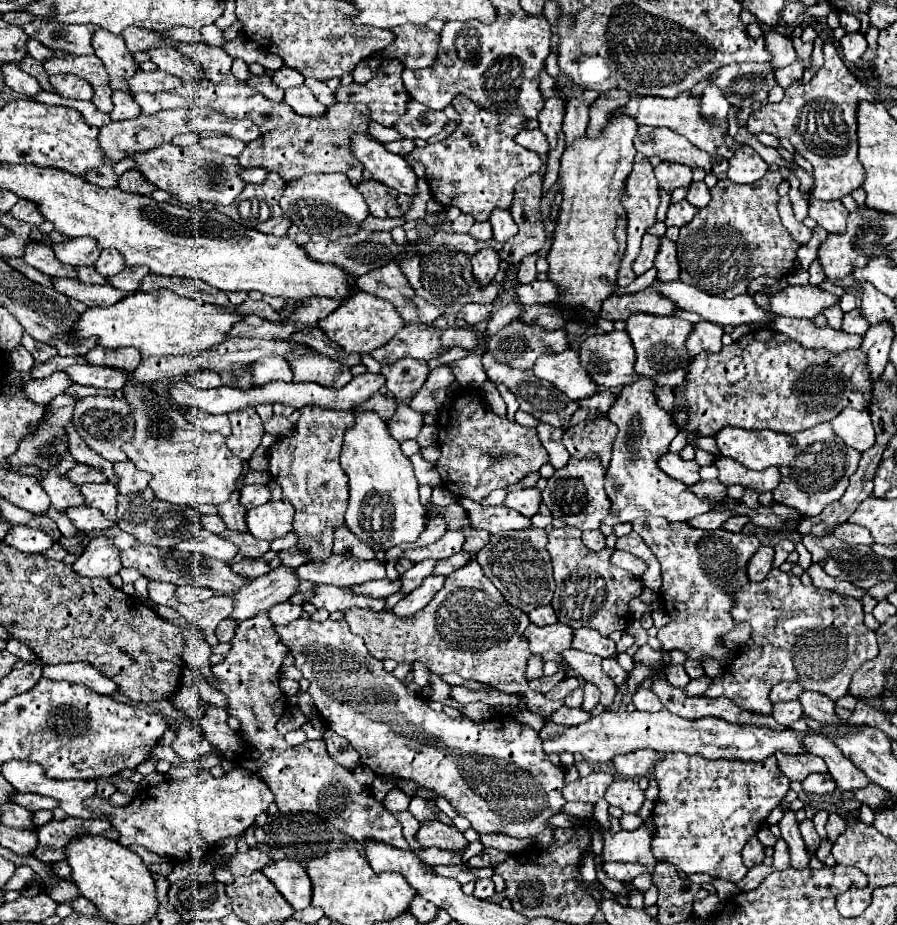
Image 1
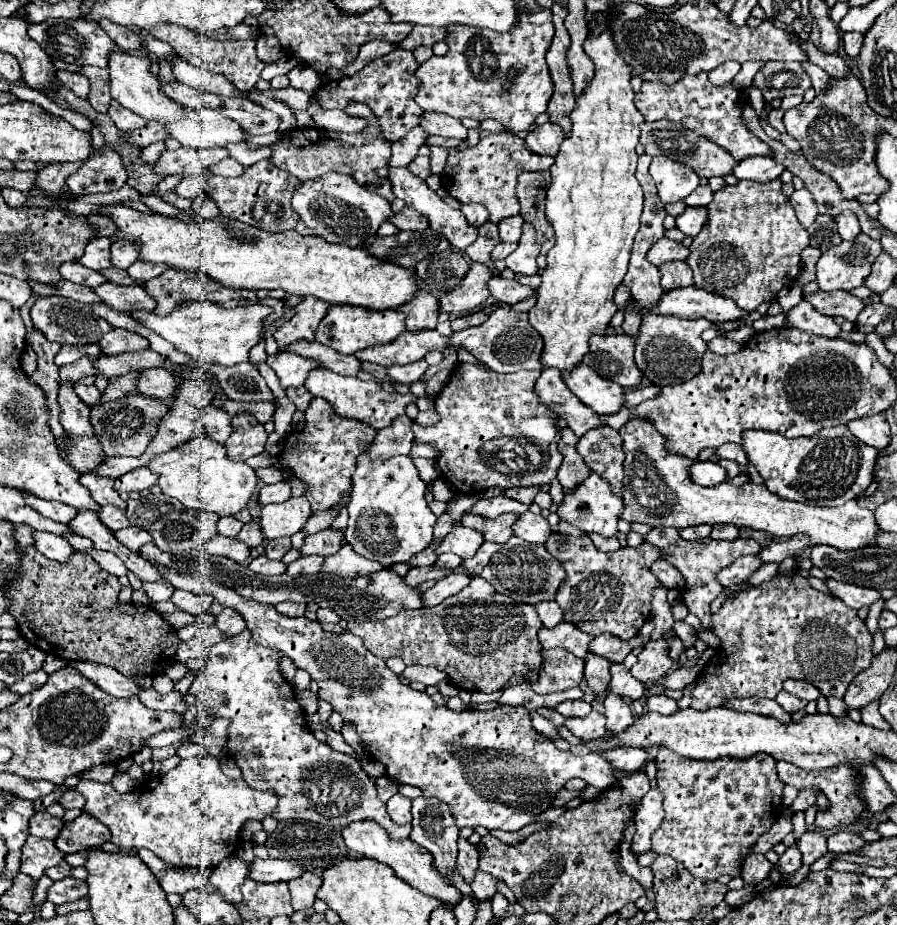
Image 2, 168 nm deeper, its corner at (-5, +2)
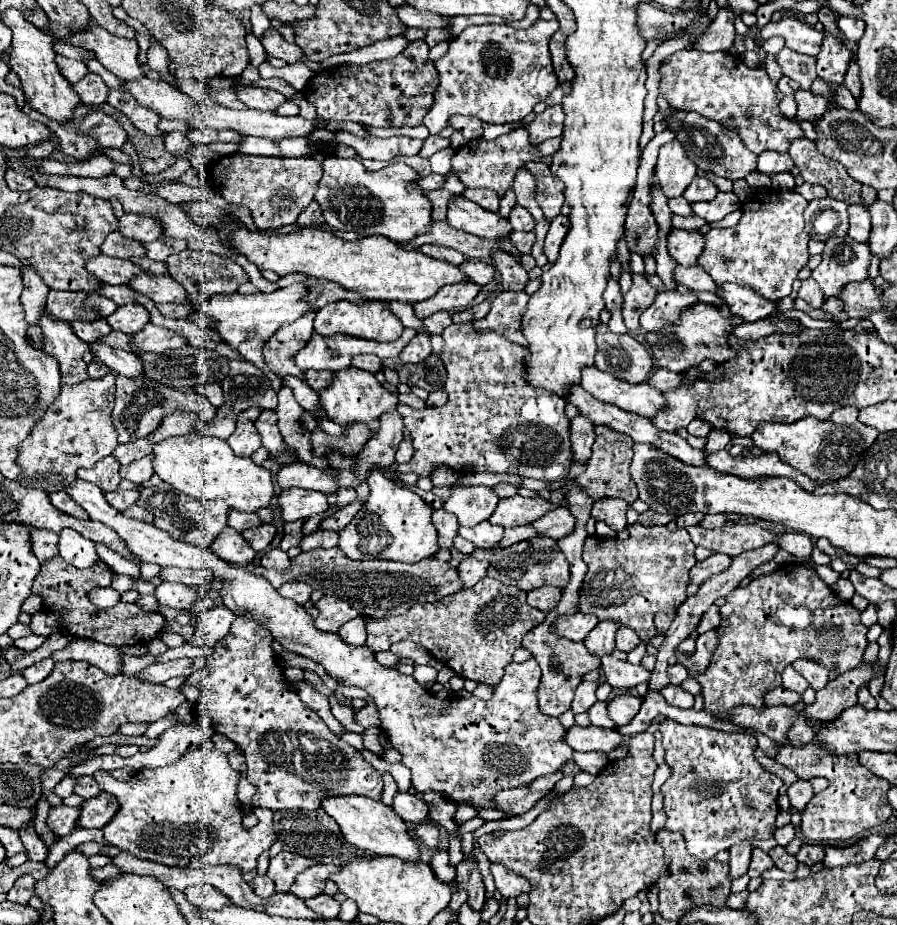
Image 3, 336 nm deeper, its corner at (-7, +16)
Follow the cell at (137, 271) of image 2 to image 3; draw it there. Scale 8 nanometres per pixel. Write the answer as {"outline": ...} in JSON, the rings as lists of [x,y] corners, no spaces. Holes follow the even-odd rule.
{"outline":[[[158,238],[154,242],[146,242],[146,256],[150,260],[166,260],[170,254],[178,254],[186,250],[186,240],[174,240],[174,238]]]}

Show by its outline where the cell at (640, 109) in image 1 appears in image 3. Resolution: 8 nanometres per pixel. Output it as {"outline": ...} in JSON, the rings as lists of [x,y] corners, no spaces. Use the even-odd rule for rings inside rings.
{"outline":[[[684,48],[660,64],[660,76],[658,90],[672,108],[692,110],[730,130],[734,128],[744,146],[756,154],[762,150],[786,152],[794,138],[804,136],[802,128],[780,112],[774,92],[776,84],[772,84],[766,70],[752,70],[738,56]]]}

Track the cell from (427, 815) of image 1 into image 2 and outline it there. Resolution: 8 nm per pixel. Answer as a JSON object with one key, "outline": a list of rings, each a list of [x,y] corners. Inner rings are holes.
{"outline":[[[418,796],[412,800],[412,816],[410,838],[432,854],[436,870],[448,880],[448,872],[456,870],[458,850],[458,826],[448,806],[436,798]]]}

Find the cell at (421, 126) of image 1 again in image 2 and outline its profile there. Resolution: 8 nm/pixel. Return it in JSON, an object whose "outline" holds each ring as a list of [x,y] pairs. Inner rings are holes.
{"outline":[[[426,112],[424,118],[420,120],[420,126],[428,132],[428,134],[438,134],[444,138],[458,138],[464,140],[468,130],[462,126],[460,120],[454,120],[446,114],[436,114],[436,112]]]}

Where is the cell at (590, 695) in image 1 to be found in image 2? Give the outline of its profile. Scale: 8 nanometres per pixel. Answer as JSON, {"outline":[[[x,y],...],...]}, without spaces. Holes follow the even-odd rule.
{"outline":[[[586,654],[584,658],[584,676],[592,692],[604,694],[606,686],[610,682],[610,662],[606,658],[600,658],[598,654]]]}

